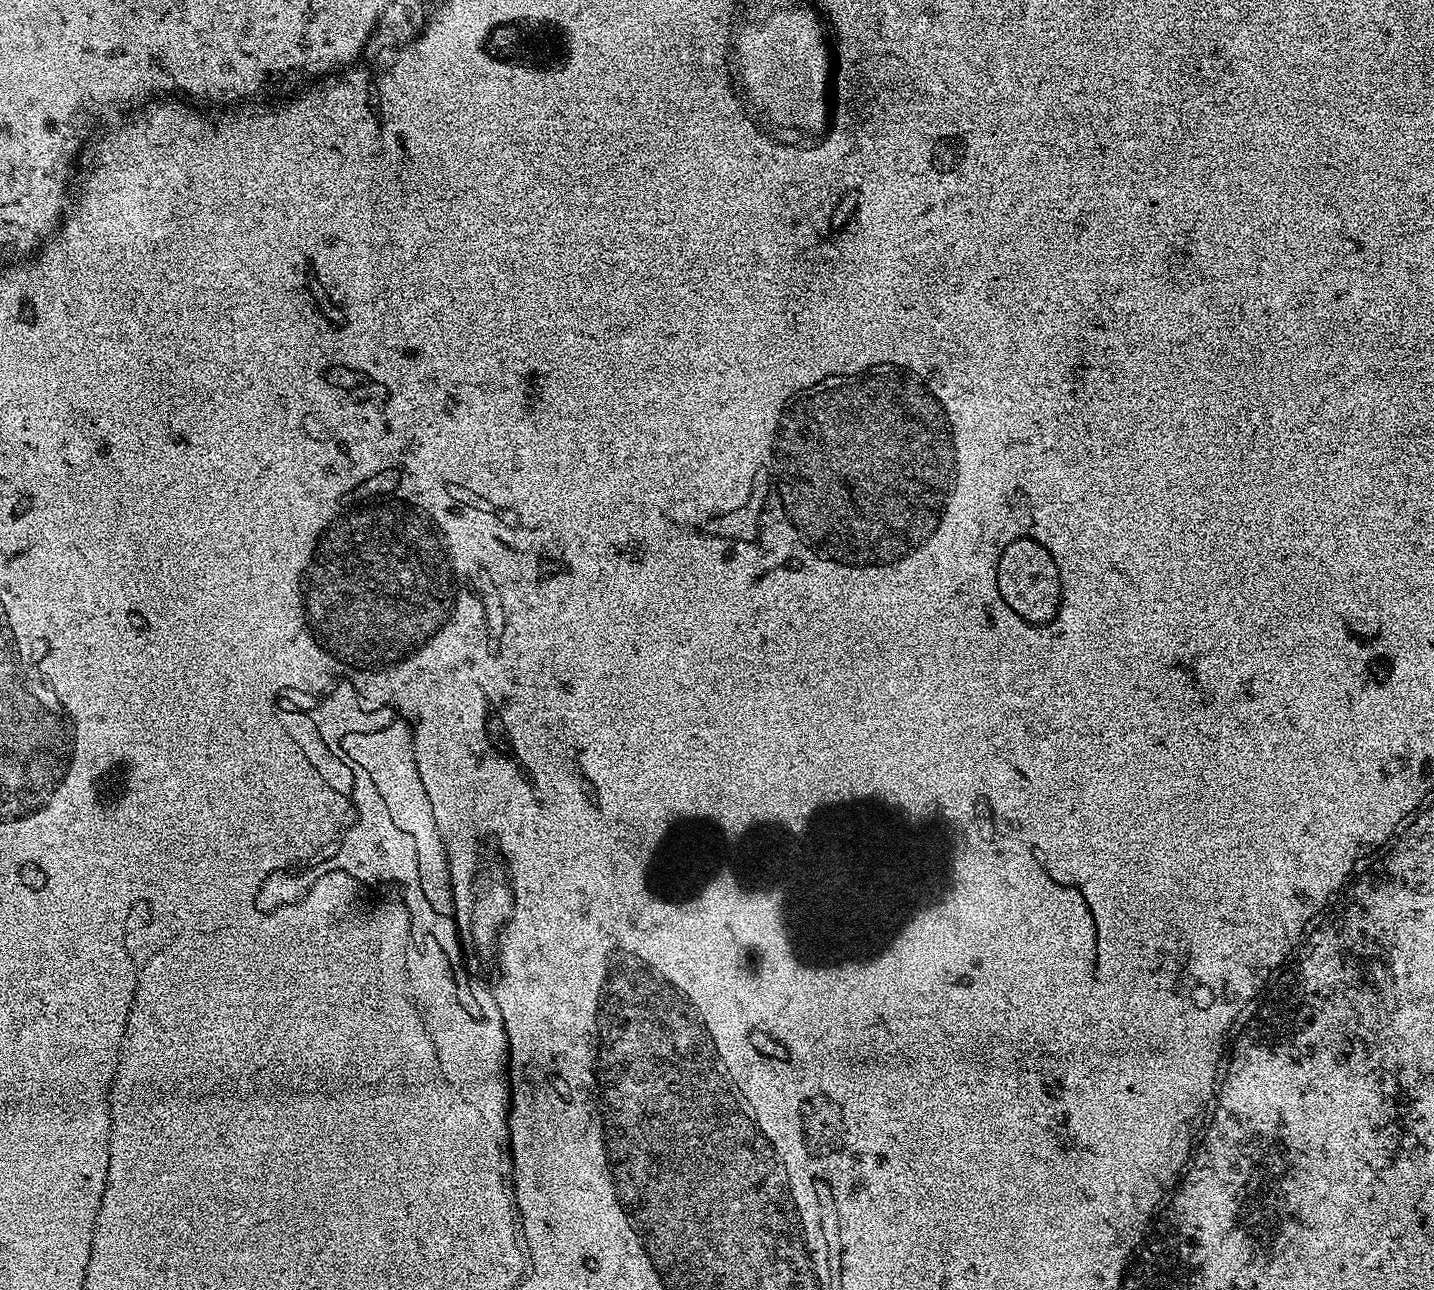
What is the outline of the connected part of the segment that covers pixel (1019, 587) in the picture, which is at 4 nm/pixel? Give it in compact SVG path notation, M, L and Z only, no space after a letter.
M1024 532L1024 536L1012 536L1012 540L996 552L996 560L992 580L996 580L996 596L1000 596L1000 604L1004 604L1020 624L1028 624L1028 628L1048 628L1048 624L1056 624L1056 620L1060 620L1060 612L1064 612L1064 572L1060 572L1056 552L1052 552L1052 548L1044 548L1044 540L1036 540L1032 532Z

